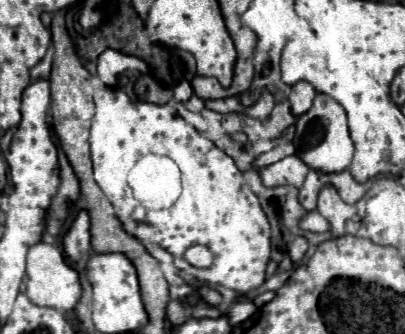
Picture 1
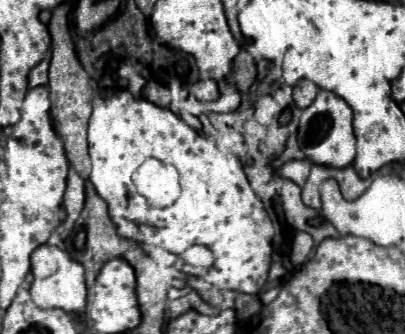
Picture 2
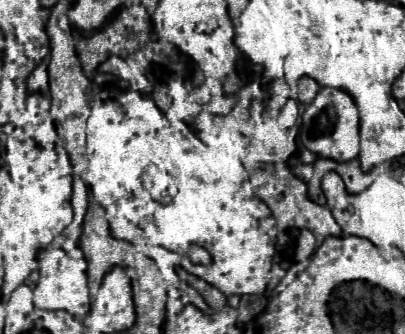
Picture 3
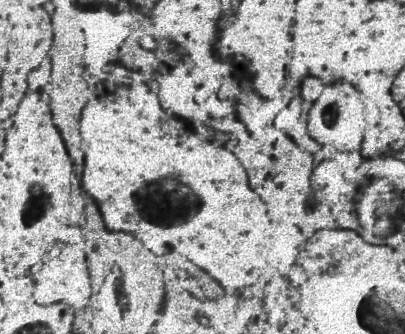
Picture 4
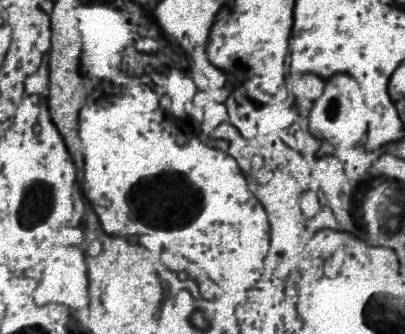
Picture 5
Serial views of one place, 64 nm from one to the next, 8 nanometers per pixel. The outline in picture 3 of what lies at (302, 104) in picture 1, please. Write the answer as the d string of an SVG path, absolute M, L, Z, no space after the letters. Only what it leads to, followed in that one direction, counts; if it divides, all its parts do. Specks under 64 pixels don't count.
M304 78L304 80L302 80L302 84L300 84L300 94L298 94L298 100L306 106L306 104L310 104L310 102L314 100L314 96L318 94L318 90L320 90L320 86L318 86L314 80Z

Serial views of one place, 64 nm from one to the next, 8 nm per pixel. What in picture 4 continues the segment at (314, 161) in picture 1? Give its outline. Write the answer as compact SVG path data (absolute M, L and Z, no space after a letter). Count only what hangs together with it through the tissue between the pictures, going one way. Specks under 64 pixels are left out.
M326 84L318 100L312 102L306 128L316 146L328 148L330 152L360 152L366 122L356 88L352 88L350 84Z

